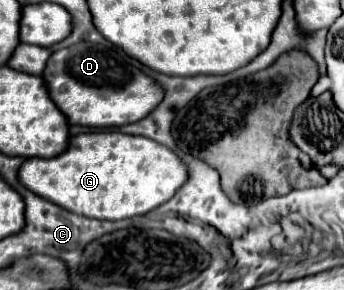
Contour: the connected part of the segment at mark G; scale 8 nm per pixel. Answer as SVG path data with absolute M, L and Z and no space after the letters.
M98 131L98 133L80 133L68 139L66 151L50 159L26 159L18 169L18 181L34 195L50 199L58 203L58 207L68 209L72 213L92 217L92 219L106 219L118 221L136 215L144 215L154 207L166 203L176 189L186 181L186 165L164 145L150 141L148 137L126 135L120 131Z

